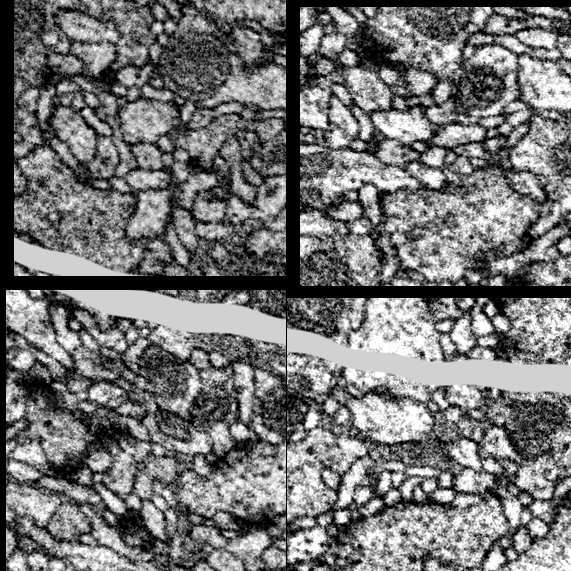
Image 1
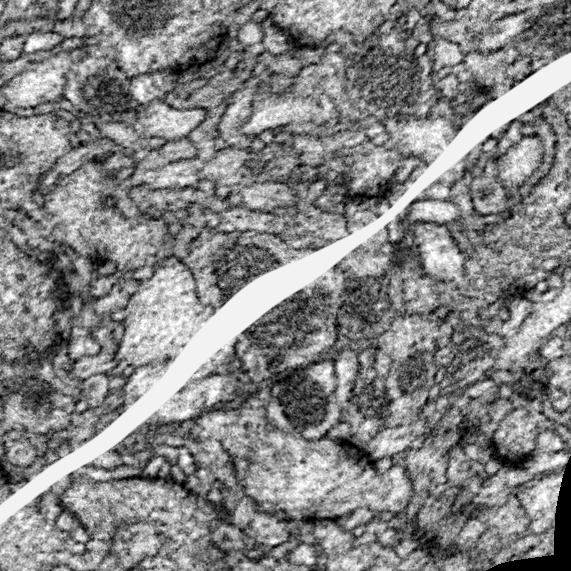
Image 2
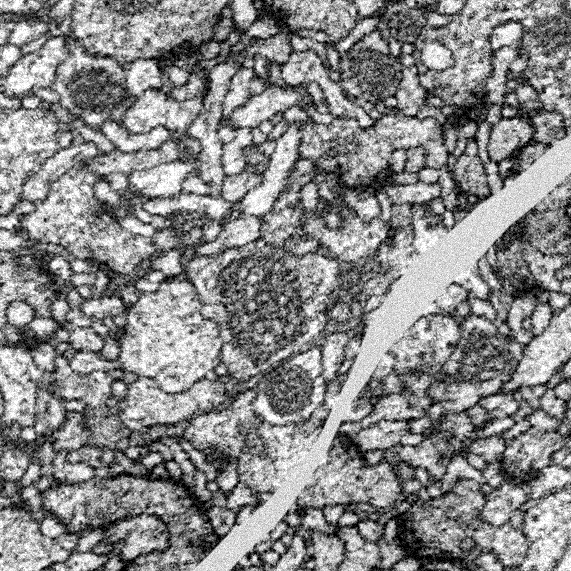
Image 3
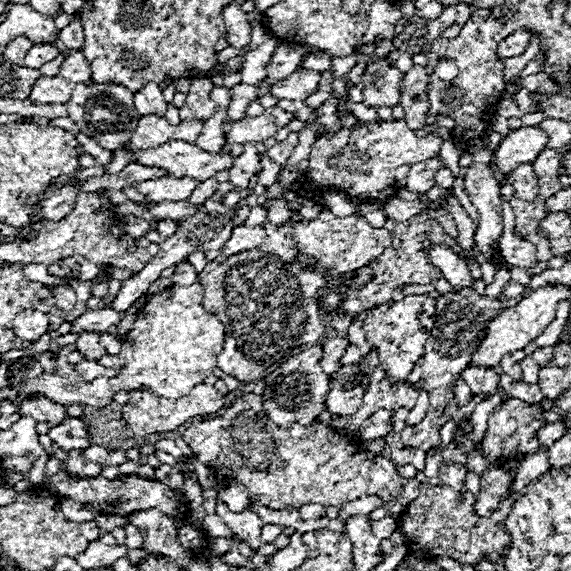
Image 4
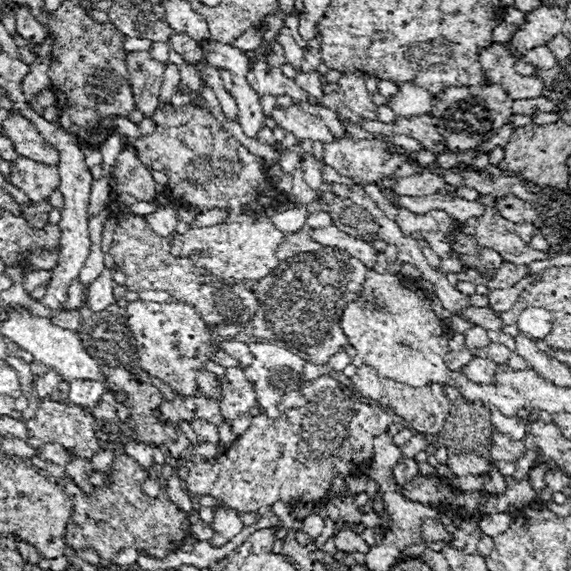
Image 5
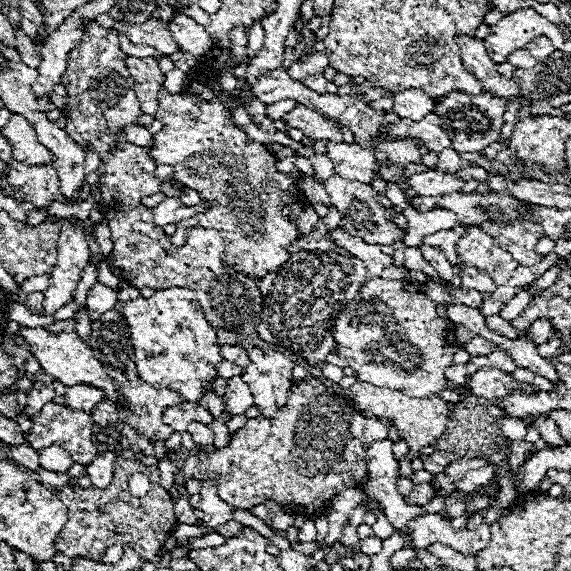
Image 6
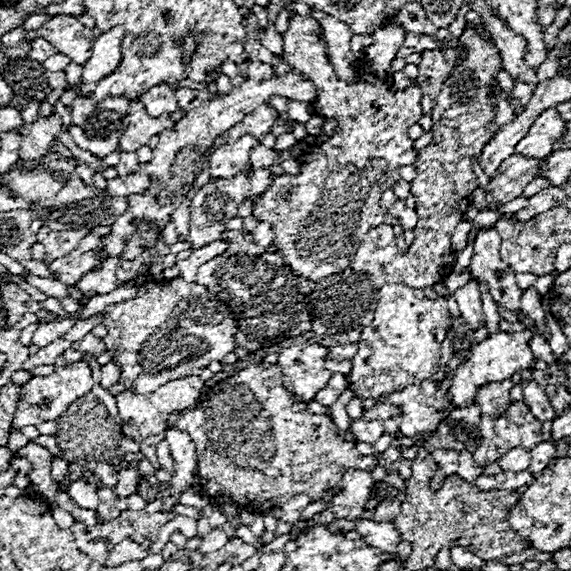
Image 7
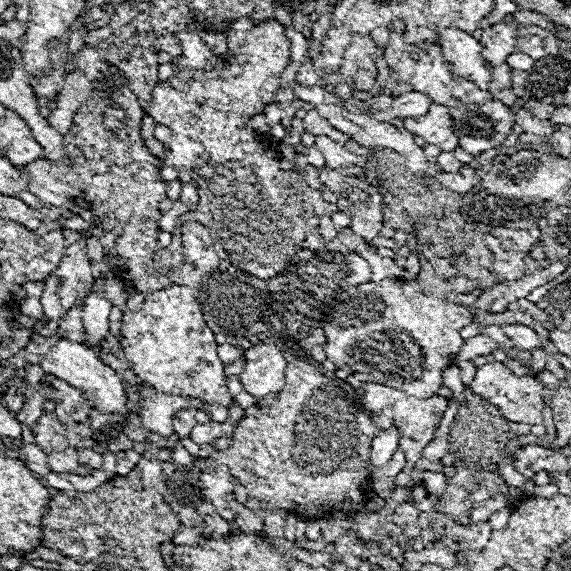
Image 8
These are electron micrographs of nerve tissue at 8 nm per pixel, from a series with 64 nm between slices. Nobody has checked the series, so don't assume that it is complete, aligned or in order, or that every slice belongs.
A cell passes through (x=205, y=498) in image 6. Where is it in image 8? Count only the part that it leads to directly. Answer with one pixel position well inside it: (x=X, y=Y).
(x=218, y=481)

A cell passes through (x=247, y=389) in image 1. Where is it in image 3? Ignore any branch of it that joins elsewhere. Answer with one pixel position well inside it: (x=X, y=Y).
(x=332, y=354)

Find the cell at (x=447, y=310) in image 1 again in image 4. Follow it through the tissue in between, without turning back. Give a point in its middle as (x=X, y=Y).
(x=99, y=319)

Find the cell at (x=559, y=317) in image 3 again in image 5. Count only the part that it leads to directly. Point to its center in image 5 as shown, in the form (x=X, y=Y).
(x=50, y=345)

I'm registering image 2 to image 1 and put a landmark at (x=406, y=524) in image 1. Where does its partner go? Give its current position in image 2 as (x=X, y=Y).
(x=162, y=501)

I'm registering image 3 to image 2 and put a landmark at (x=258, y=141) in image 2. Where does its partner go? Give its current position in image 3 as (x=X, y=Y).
(x=259, y=134)

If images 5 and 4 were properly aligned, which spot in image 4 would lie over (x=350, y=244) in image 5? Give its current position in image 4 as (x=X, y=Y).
(x=221, y=250)

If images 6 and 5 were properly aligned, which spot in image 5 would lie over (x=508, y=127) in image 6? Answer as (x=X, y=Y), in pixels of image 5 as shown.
(x=511, y=129)

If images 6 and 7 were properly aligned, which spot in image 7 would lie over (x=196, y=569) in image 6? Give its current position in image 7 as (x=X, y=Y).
(x=374, y=567)

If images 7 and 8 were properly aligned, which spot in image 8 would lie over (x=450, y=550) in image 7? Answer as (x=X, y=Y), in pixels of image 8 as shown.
(x=122, y=550)

